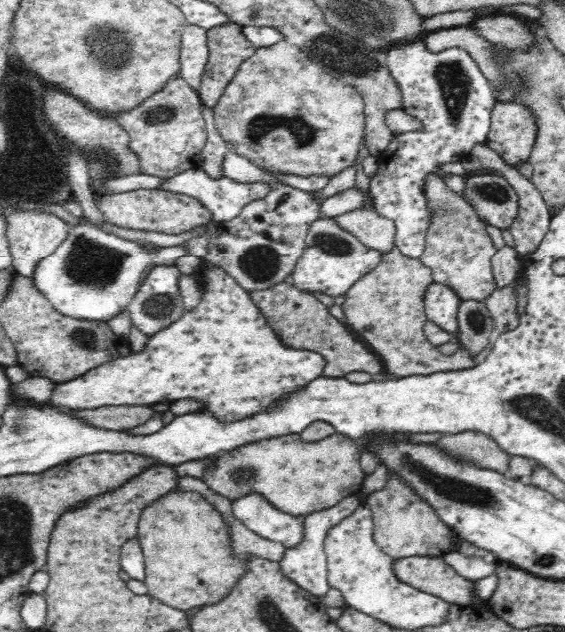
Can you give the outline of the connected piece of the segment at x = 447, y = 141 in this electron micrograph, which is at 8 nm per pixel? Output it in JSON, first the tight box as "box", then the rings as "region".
{"box":[369,33,497,259],"region":[[[421,33],[417,39],[409,43],[393,43],[387,47],[387,67],[399,85],[399,91],[403,93],[403,111],[421,123],[425,123],[425,131],[409,131],[409,133],[399,133],[391,139],[389,147],[379,153],[377,159],[377,175],[371,177],[369,185],[369,197],[373,197],[373,207],[377,213],[385,215],[385,219],[391,219],[397,227],[395,235],[395,247],[399,249],[401,255],[409,259],[421,259],[427,247],[427,235],[429,235],[429,205],[425,201],[425,179],[435,173],[435,175],[445,175],[437,173],[435,165],[441,161],[461,161],[465,155],[471,155],[471,147],[475,143],[485,143],[489,129],[491,129],[491,113],[493,107],[497,105],[497,95],[489,83],[489,79],[481,73],[477,61],[471,57],[469,51],[461,47],[449,47],[445,51],[433,53],[427,47],[425,41],[427,33]]]}

